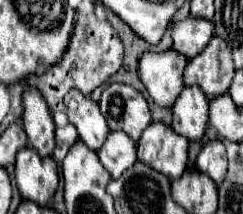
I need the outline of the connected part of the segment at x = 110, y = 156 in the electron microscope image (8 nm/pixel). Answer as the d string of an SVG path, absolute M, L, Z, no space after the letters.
M111 131L105 145L101 147L101 151L97 155L99 155L103 167L111 173L111 177L117 179L117 177L121 177L121 173L125 169L135 165L135 161L137 161L135 153L137 153L135 141L131 141L121 131Z

